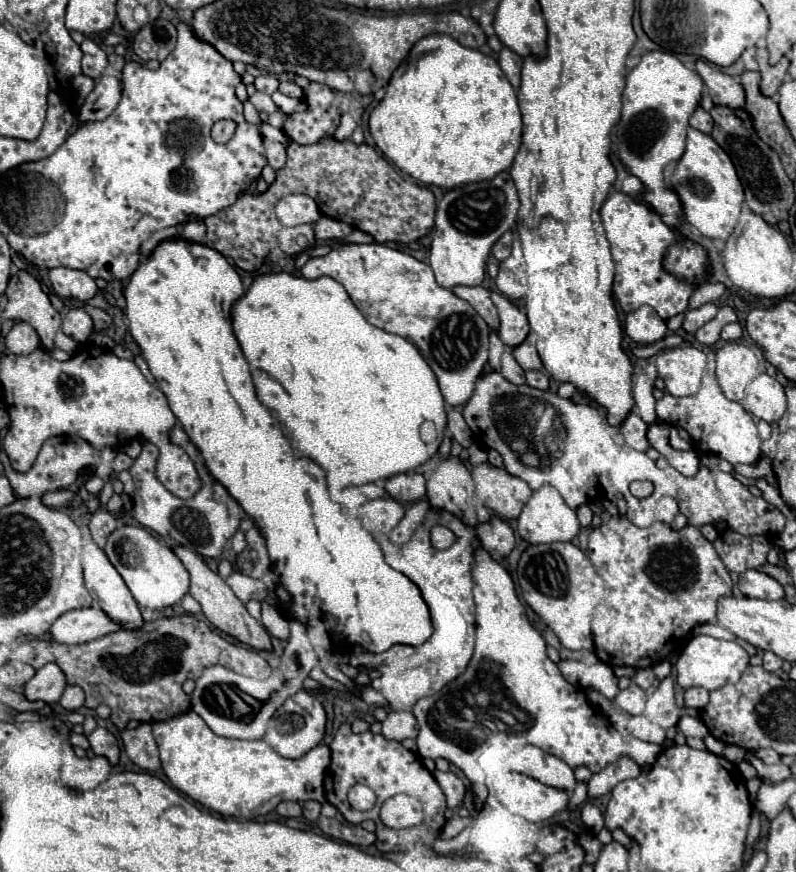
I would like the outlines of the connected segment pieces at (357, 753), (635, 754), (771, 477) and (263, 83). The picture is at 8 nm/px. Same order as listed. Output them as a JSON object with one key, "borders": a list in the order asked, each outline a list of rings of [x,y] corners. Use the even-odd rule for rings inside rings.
{"borders":[[[[341,723],[337,735],[333,737],[333,743],[331,743],[331,765],[329,765],[329,773],[325,777],[325,795],[327,795],[327,801],[333,803],[341,813],[343,817],[353,823],[353,825],[359,825],[361,821],[365,819],[371,819],[375,821],[377,825],[377,843],[375,847],[383,853],[389,853],[389,851],[407,851],[415,841],[423,841],[423,843],[431,843],[439,837],[441,829],[443,829],[443,815],[445,815],[445,795],[439,787],[439,783],[435,781],[435,777],[425,769],[423,765],[423,759],[405,749],[399,741],[389,741],[389,739],[383,739],[383,735],[375,735],[371,731],[365,731],[361,735],[353,733],[351,731],[351,725],[349,723]],[[355,783],[363,783],[367,787],[371,787],[377,795],[377,803],[371,811],[355,811],[349,801],[347,801],[347,791],[355,785]],[[399,793],[405,793],[405,795],[413,795],[421,801],[427,801],[423,805],[423,813],[425,813],[425,819],[419,827],[413,827],[413,829],[391,829],[387,825],[381,823],[379,819],[379,809],[383,805],[383,801],[387,801],[389,797],[393,795],[399,795]]],[[[483,549],[475,553],[473,579],[477,605],[475,653],[457,681],[415,703],[413,715],[419,723],[419,735],[415,739],[419,755],[429,759],[443,757],[457,765],[475,787],[477,807],[481,807],[487,797],[485,775],[477,765],[477,757],[487,737],[497,733],[507,733],[511,749],[535,745],[573,769],[585,765],[593,773],[599,773],[623,753],[633,757],[639,765],[653,765],[662,750],[660,745],[631,737],[629,743],[619,739],[617,749],[609,747],[611,731],[607,719],[589,707],[583,687],[563,679],[557,665],[547,657],[543,637],[531,627],[525,615],[511,575]]],[[[761,457],[757,465],[737,465],[735,471],[747,479],[765,479],[769,485],[777,487],[777,477],[775,477],[769,457]]],[[[259,75],[255,79],[255,87],[259,91],[267,90],[267,94],[272,95],[278,90],[279,81],[275,77],[271,77],[271,75]]]]}

